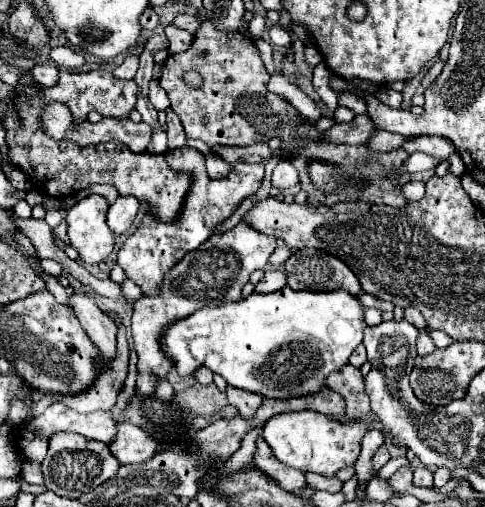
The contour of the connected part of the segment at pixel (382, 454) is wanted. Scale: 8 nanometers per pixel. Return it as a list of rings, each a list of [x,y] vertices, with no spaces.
[[[379,448],[372,457],[372,466],[374,470],[374,476],[377,476],[378,471],[382,468],[390,459],[388,448]]]

